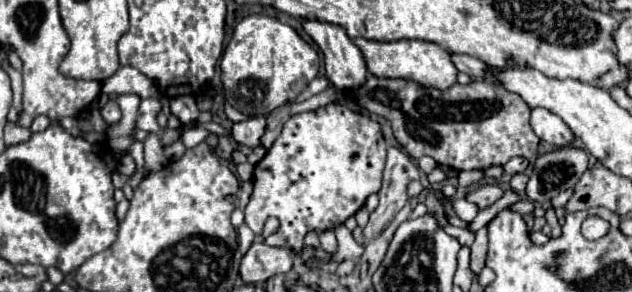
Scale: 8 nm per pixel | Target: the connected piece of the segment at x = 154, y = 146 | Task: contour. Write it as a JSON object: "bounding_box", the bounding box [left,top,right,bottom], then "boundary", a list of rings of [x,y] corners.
{"bounding_box":[145,132,167,172],"boundary":[[[149,132],[145,138],[145,166],[149,172],[155,172],[155,170],[161,170],[165,164],[167,164],[167,158],[163,154],[163,146],[159,138],[153,132]]]}

